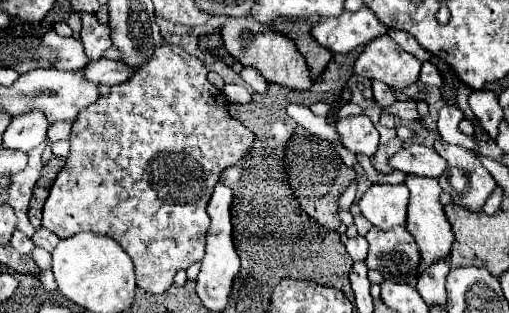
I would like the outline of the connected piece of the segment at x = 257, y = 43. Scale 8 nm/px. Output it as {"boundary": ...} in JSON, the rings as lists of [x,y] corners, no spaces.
{"boundary":[[[229,17],[221,29],[221,37],[225,41],[225,49],[229,51],[229,55],[245,67],[255,67],[267,79],[267,83],[277,83],[289,89],[309,89],[311,87],[309,67],[303,55],[297,51],[295,43],[289,37],[277,33],[275,29],[259,25],[251,17],[243,17],[243,19]]]}

